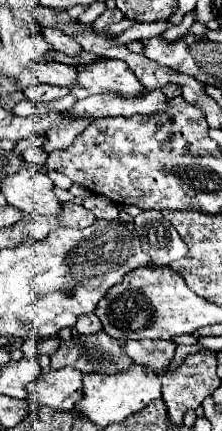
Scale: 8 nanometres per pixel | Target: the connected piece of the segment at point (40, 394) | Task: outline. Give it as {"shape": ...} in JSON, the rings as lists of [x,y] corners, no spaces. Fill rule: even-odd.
{"shape":[[[61,367],[39,375],[37,381],[29,383],[29,415],[41,405],[51,409],[69,411],[83,397],[83,373],[75,367]],[[37,397],[37,403],[31,401]]]}

